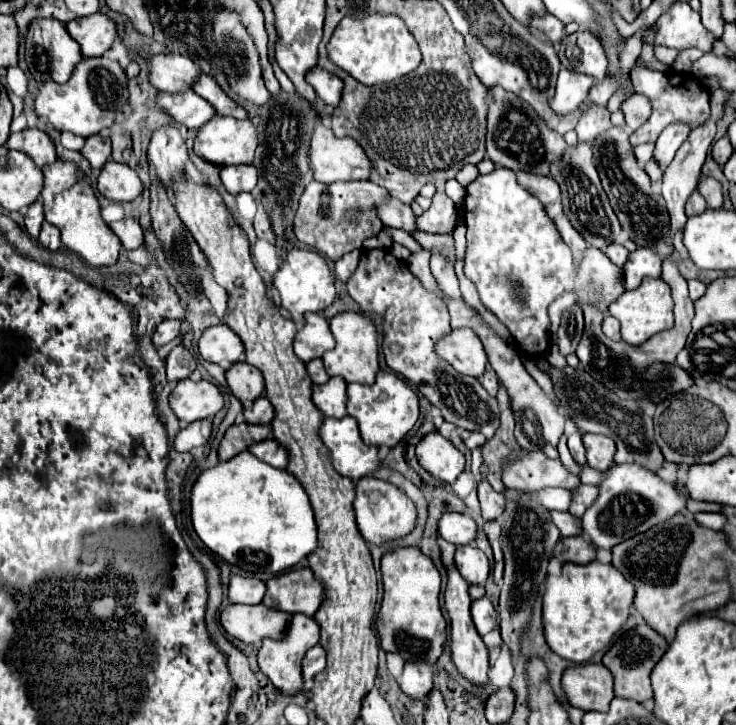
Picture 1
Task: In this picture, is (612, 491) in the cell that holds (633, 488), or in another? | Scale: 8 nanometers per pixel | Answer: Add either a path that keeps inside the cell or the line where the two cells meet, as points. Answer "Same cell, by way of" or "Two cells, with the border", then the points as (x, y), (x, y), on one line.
Same cell, by way of (623, 488)

